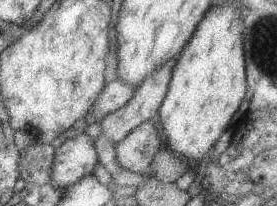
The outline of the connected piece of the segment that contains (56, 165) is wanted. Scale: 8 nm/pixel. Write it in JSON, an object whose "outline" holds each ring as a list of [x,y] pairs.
{"outline":[[[84,133],[65,139],[53,149],[48,184],[55,189],[63,189],[81,176],[92,173],[98,162],[93,140]]]}

